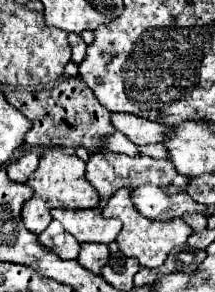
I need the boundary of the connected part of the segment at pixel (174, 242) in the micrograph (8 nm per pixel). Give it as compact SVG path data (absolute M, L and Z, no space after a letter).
M120 188L106 204L106 208L102 210L104 218L120 218L124 222L116 242L120 246L120 252L124 252L130 258L136 258L144 268L160 268L168 256L168 252L178 246L184 244L188 240L188 236L192 234L192 228L182 220L176 218L172 222L160 222L160 220L152 220L152 218L144 218L132 204L130 198L130 190Z

